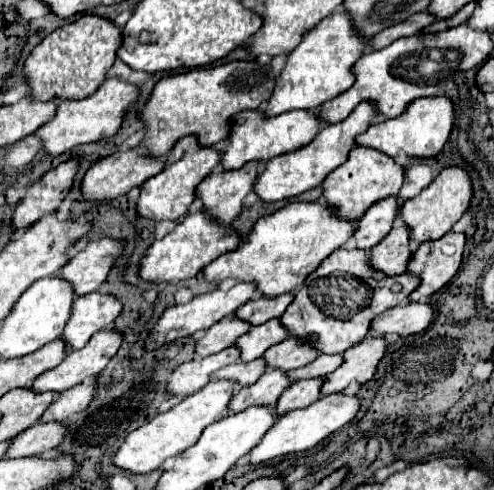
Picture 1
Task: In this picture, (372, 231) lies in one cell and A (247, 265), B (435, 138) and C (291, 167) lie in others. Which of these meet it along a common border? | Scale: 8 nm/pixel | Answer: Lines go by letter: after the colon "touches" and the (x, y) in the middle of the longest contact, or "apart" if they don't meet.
A: touches (353, 231)
B: apart
C: apart

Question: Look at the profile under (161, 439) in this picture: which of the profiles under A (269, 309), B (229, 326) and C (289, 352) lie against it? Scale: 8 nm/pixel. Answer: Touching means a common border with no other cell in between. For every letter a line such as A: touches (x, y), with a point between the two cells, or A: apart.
A: apart
B: apart
C: apart

